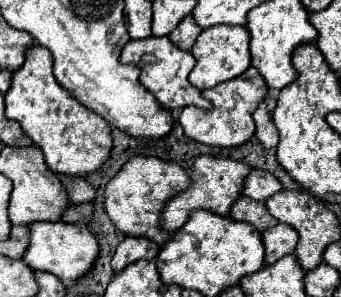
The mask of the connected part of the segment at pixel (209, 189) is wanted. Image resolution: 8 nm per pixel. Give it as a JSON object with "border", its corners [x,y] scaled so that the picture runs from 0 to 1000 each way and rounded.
{"border":[[[587,525],[569,545],[563,626],[540,653],[522,653],[522,667],[493,680],[493,694],[481,694],[481,721],[475,721],[481,768],[504,774],[504,781],[528,774],[551,747],[551,727],[569,707],[616,707],[645,727],[674,727],[674,700],[710,653],[716,606],[733,579],[739,579],[739,566],[704,539],[674,539],[674,532],[651,532],[651,525]]]}

